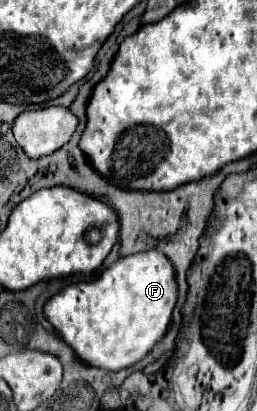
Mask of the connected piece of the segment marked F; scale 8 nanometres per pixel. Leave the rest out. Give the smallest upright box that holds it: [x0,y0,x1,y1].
[44,249,176,371]

